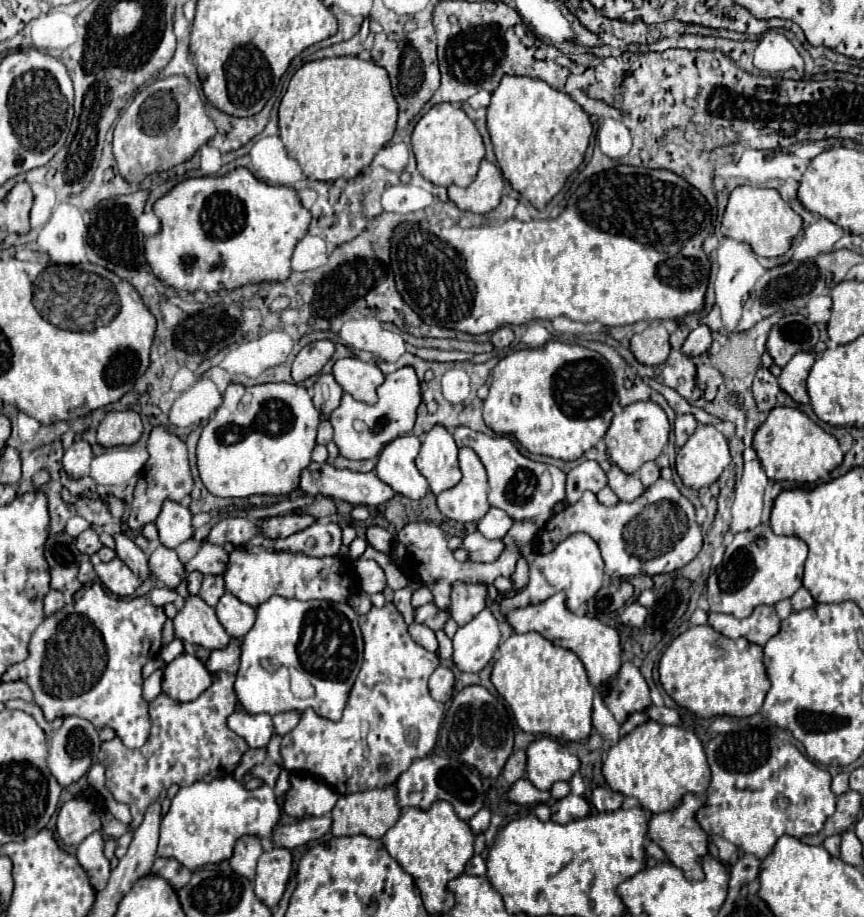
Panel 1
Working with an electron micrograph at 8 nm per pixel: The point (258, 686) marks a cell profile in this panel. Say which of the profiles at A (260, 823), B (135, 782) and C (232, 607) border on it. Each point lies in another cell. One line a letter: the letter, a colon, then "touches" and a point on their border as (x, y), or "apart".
A: apart
B: touches (236, 676)
C: touches (252, 624)

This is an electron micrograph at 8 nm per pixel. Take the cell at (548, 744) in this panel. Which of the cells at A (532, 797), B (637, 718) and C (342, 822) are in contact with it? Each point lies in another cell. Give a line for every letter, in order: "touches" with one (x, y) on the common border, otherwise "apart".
A: touches (534, 784)
B: apart
C: apart

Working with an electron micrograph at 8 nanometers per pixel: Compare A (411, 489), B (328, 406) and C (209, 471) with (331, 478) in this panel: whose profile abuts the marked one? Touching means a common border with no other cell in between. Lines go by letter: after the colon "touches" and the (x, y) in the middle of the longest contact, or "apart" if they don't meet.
A: touches (384, 481)
B: apart
C: touches (302, 473)

